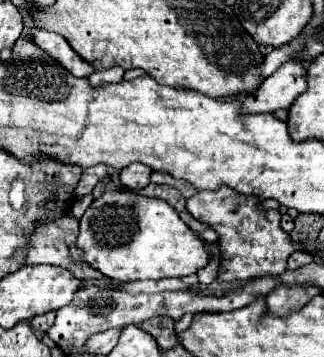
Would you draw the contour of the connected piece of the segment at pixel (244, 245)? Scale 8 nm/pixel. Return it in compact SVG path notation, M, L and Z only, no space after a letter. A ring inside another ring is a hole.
M152 172L150 178L154 184L168 184L182 192L186 200L186 210L200 222L208 224L218 234L218 244L222 252L222 266L218 272L218 278L224 282L232 280L250 280L250 278L262 278L262 276L278 276L286 270L286 260L292 252L306 252L304 244L292 242L290 234L286 234L280 228L280 212L278 210L264 210L260 200L244 194L236 194L234 190L228 190L222 186L216 192L198 192L190 182L178 180L170 176L168 172ZM196 194L196 196L194 196ZM192 196L192 198L190 198ZM256 208L256 210L254 210Z

